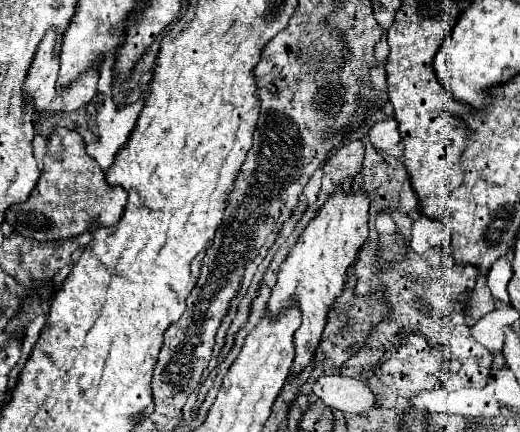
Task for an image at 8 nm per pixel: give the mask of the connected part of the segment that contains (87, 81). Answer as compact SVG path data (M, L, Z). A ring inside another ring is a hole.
M50 28L46 32L46 36L42 38L40 46L38 46L38 52L36 52L36 58L30 66L30 72L28 72L28 78L24 80L24 92L26 92L26 98L32 100L34 104L34 110L38 114L56 114L56 112L74 112L82 106L86 106L94 96L96 96L96 84L98 84L98 72L86 72L82 74L78 80L76 80L76 86L72 88L66 88L66 90L58 90L56 88L56 78L58 78L58 58L54 60L52 52L54 52L54 38L56 38L56 32L54 28Z

